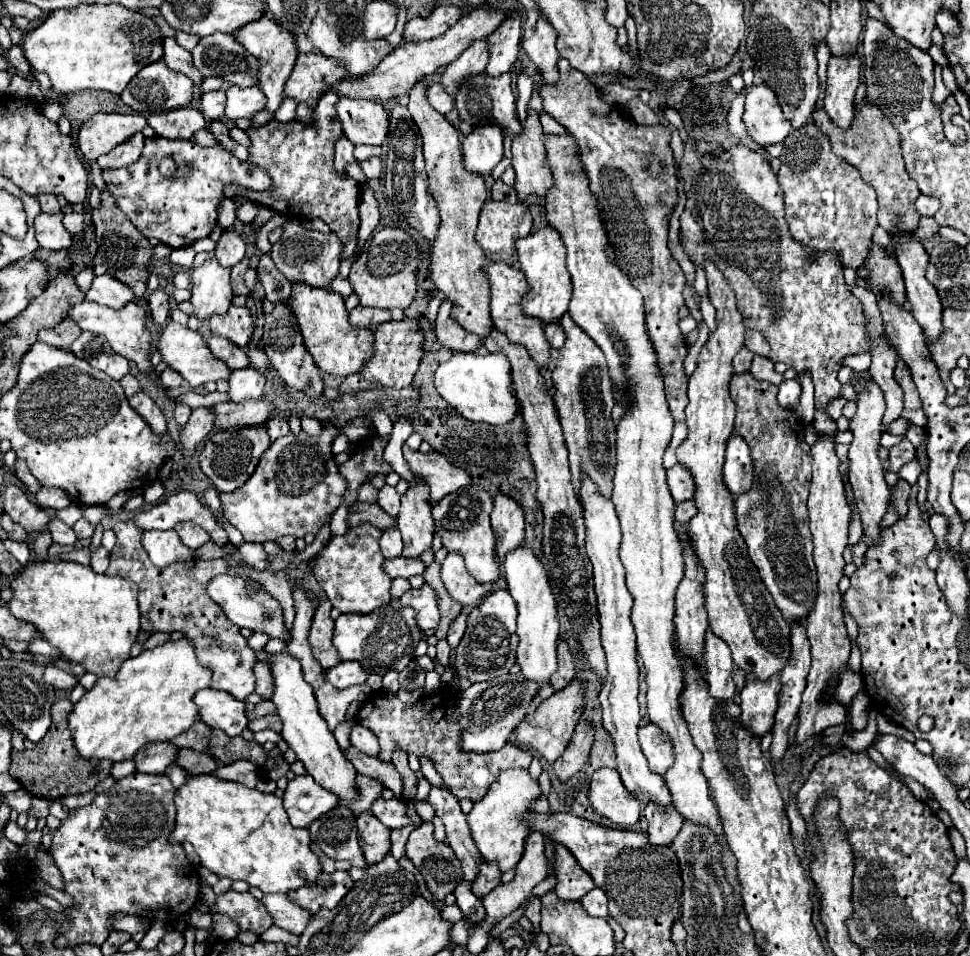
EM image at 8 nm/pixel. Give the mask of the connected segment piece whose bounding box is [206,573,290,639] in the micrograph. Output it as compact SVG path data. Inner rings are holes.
M224 573L224 575L212 577L210 583L208 583L208 587L206 587L206 591L208 591L208 597L210 597L212 601L216 601L216 603L224 609L226 617L228 617L234 625L238 625L238 627L248 627L248 629L252 629L252 631L262 631L262 633L266 633L268 637L290 639L290 633L286 631L284 621L282 621L282 609L280 609L278 601L276 601L270 593L266 593L266 591L260 591L260 593L256 593L254 597L248 597L244 587L246 587L246 581L244 581L242 577L232 577L232 575L226 575L226 573Z

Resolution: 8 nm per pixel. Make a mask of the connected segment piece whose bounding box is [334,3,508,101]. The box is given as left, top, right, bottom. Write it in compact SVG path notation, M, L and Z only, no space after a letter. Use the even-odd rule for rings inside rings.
M484 3L484 7L476 7L476 11L468 11L468 15L462 15L462 19L452 25L444 35L436 37L436 39L428 39L428 41L420 41L420 43L404 43L400 47L396 47L378 67L372 75L366 75L362 79L342 79L334 91L338 95L346 95L346 97L354 97L354 99L372 99L372 101L386 101L390 97L402 97L408 95L408 91L422 79L426 79L428 75L432 75L436 69L452 63L464 49L468 49L468 45L472 45L472 41L476 39L486 39L488 35L492 35L492 31L496 31L496 27L500 27L500 23L508 17L508 13L500 7L496 7L496 11L488 11L488 5Z

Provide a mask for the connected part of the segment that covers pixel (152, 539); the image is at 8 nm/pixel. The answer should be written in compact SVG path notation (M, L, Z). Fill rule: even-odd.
M144 531L142 545L156 567L166 567L176 561L194 559L194 551L182 545L176 531Z

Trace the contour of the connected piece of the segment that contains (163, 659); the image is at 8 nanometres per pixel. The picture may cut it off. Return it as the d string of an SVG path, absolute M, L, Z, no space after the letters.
M166 641L164 645L158 645L150 651L142 651L134 659L126 659L122 667L118 669L114 679L102 677L96 681L96 685L82 695L78 703L74 703L72 711L68 713L68 725L72 731L74 747L84 759L110 759L126 761L136 755L138 749L146 747L148 743L156 741L170 741L196 721L198 707L194 705L192 697L196 691L208 687L210 683L210 669L202 667L194 655L194 647L186 641Z

